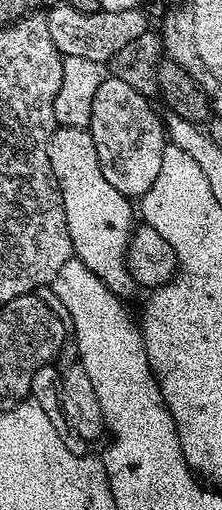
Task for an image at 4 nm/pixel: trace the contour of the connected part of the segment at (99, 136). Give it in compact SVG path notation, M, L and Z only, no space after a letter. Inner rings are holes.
M109 74L95 93L95 102L91 102L91 122L87 131L95 142L95 154L99 154L99 170L103 170L103 178L119 190L119 194L130 198L140 198L151 190L155 178L159 178L159 170L163 166L163 154L167 143L167 133L162 120L152 108L150 97L139 94L132 86L127 86L123 78Z

